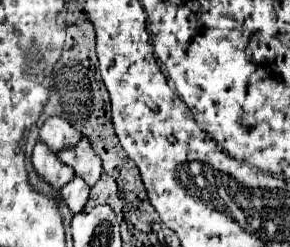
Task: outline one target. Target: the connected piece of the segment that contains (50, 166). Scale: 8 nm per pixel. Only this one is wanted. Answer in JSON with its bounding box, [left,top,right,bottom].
[33,141,73,189]

